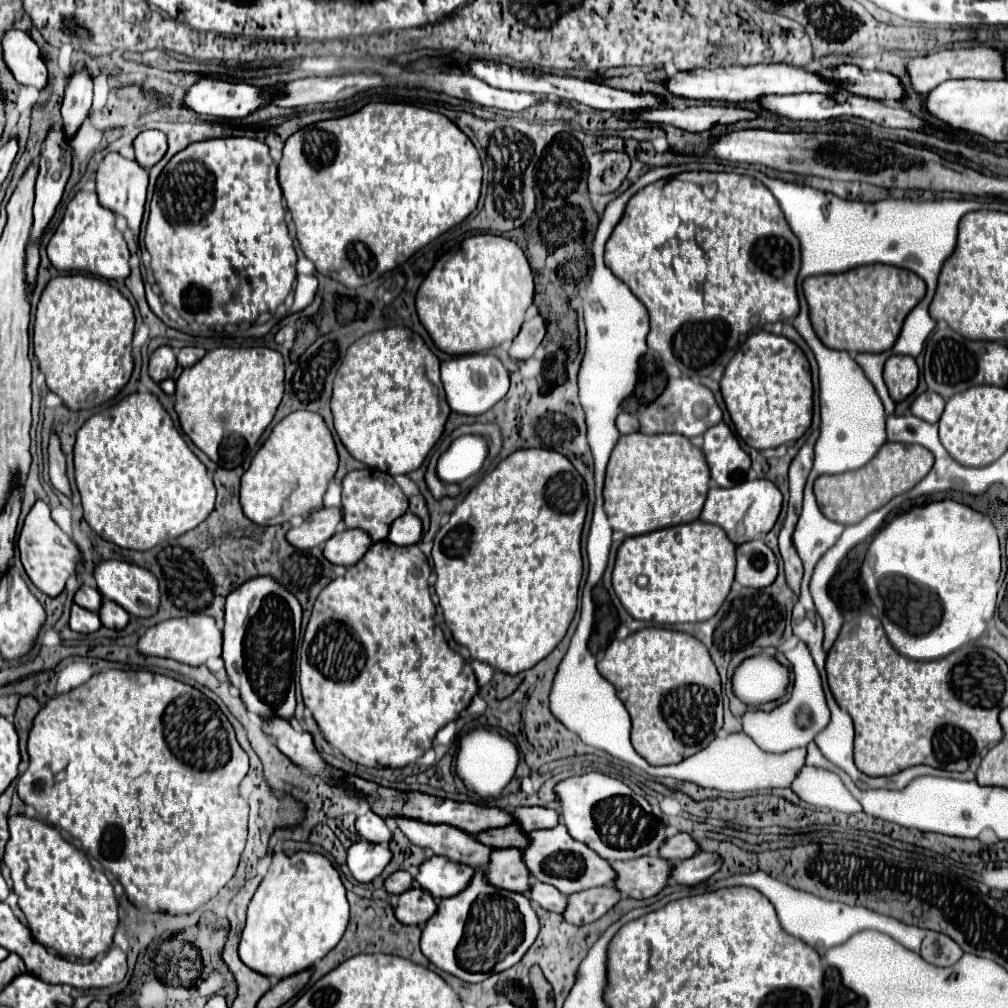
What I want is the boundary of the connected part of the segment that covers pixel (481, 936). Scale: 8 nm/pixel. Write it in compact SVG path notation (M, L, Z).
M481 869L455 897L441 899L437 913L421 933L421 953L439 969L467 981L481 983L493 973L505 971L521 961L539 933L539 919L521 893L495 889L485 881Z

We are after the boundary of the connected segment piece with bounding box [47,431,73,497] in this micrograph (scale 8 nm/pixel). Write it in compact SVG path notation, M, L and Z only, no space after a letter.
M51 431L49 435L49 477L55 489L59 489L61 493L65 493L67 497L71 497L71 485L67 479L67 463L65 463L65 455L61 451L61 441L57 437L55 431Z

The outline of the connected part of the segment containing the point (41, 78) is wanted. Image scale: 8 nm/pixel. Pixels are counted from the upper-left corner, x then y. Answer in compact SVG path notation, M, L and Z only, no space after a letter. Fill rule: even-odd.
M5 31L3 35L3 61L13 73L17 83L43 89L47 85L49 73L41 59L39 47L23 31Z

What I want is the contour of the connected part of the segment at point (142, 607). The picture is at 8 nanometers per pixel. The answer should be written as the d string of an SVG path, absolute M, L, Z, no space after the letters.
M101 561L93 569L93 577L97 581L97 591L103 597L119 603L127 613L131 613L135 617L146 618L157 611L159 587L157 587L157 579L147 569L141 569L141 567L125 563L125 561Z

